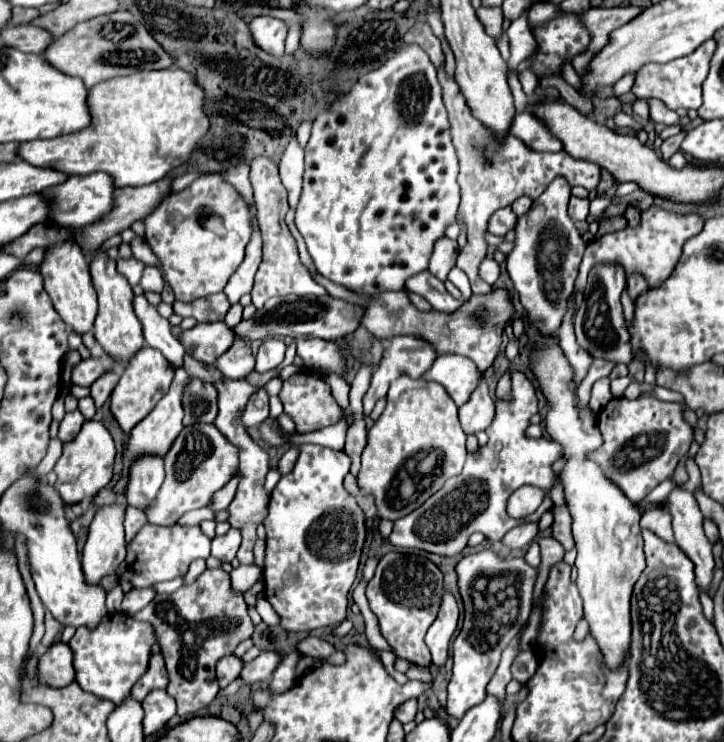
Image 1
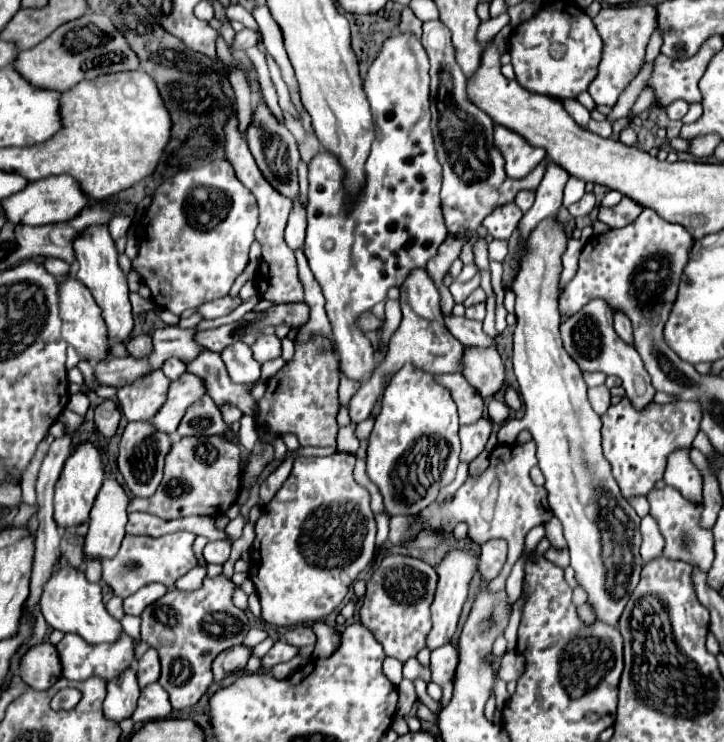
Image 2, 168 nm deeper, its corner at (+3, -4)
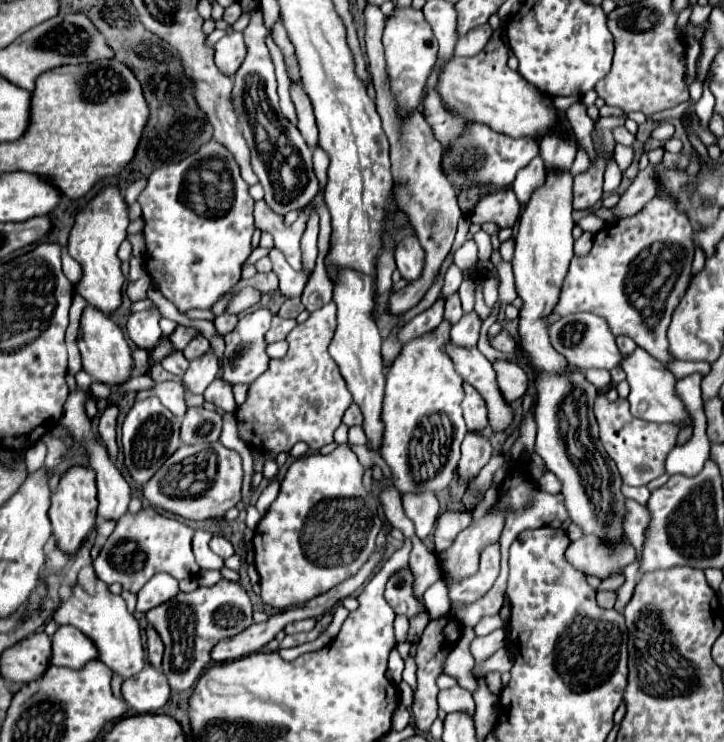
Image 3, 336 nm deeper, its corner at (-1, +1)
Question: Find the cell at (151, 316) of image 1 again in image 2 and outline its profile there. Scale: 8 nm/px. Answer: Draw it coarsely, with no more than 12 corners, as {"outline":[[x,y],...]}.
{"outline":[[167,359],[163,373],[175,381],[183,375],[183,361]]}

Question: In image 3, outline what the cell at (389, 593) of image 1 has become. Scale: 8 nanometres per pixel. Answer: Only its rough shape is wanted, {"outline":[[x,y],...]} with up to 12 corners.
{"outline":[[409,566],[389,578],[385,600],[395,614],[425,612]]}

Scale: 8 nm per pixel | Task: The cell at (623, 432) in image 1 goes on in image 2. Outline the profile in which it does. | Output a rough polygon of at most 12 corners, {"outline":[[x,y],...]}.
{"outline":[[695,401],[601,415],[623,497],[647,495],[669,453],[691,447]]}

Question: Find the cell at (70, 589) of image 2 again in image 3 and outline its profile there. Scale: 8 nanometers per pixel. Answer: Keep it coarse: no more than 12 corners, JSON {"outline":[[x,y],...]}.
{"outline":[[97,580],[75,584],[53,620],[85,632],[123,680],[145,666],[139,624]]}

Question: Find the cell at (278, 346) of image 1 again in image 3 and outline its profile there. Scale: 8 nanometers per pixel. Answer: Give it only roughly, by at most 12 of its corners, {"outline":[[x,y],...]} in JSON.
{"outline":[[275,316],[265,342],[285,340],[295,320]]}

